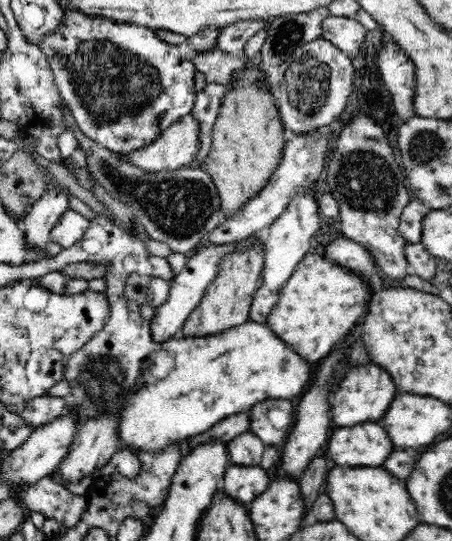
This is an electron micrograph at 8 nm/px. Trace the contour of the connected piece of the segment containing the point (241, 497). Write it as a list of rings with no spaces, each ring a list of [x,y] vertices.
[[[232,464],[224,471],[220,486],[240,503],[250,503],[270,485],[266,468],[255,464]]]

